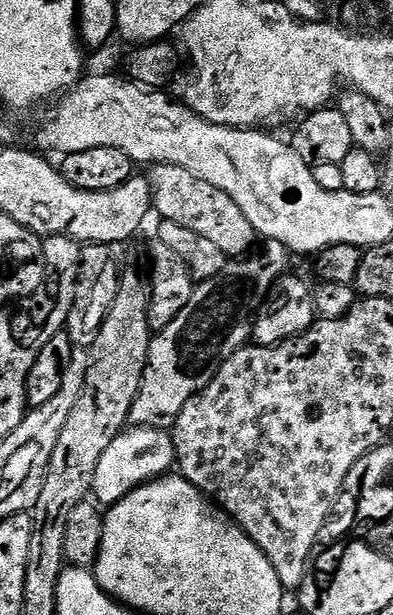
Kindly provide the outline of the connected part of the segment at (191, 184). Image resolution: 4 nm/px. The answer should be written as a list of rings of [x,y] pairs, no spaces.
[[[154,164],[148,169],[149,187],[153,189],[153,208],[161,220],[179,222],[179,226],[187,226],[187,230],[195,230],[199,238],[207,238],[211,246],[221,251],[222,257],[241,258],[250,251],[255,241],[255,233],[251,222],[243,215],[243,210],[227,198],[223,190],[215,190],[211,182],[203,182],[203,178],[195,178],[191,170],[183,170],[170,164]]]

